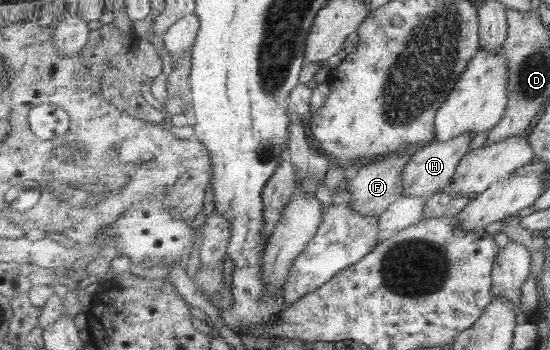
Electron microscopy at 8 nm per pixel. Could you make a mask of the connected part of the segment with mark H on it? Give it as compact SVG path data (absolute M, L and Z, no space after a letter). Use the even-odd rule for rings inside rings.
M466 132L458 137L454 137L446 142L438 142L426 144L424 147L416 150L410 163L404 169L404 178L402 181L404 197L424 197L428 199L433 197L438 191L451 186L455 177L458 164L463 157L470 151L474 139L474 132Z

